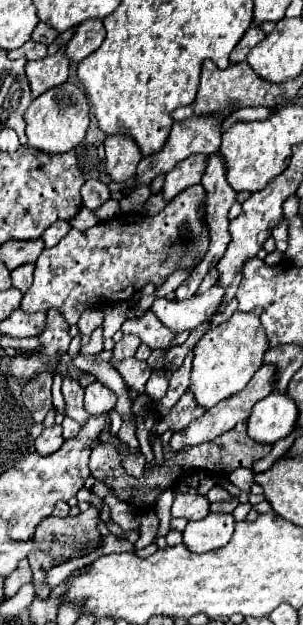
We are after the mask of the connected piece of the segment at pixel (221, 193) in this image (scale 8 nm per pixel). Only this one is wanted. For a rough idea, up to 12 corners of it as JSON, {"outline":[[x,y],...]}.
{"outline":[[206,155],[202,187],[208,193],[210,249],[176,289],[190,299],[230,243],[228,211],[236,191],[226,181],[224,157]]}

